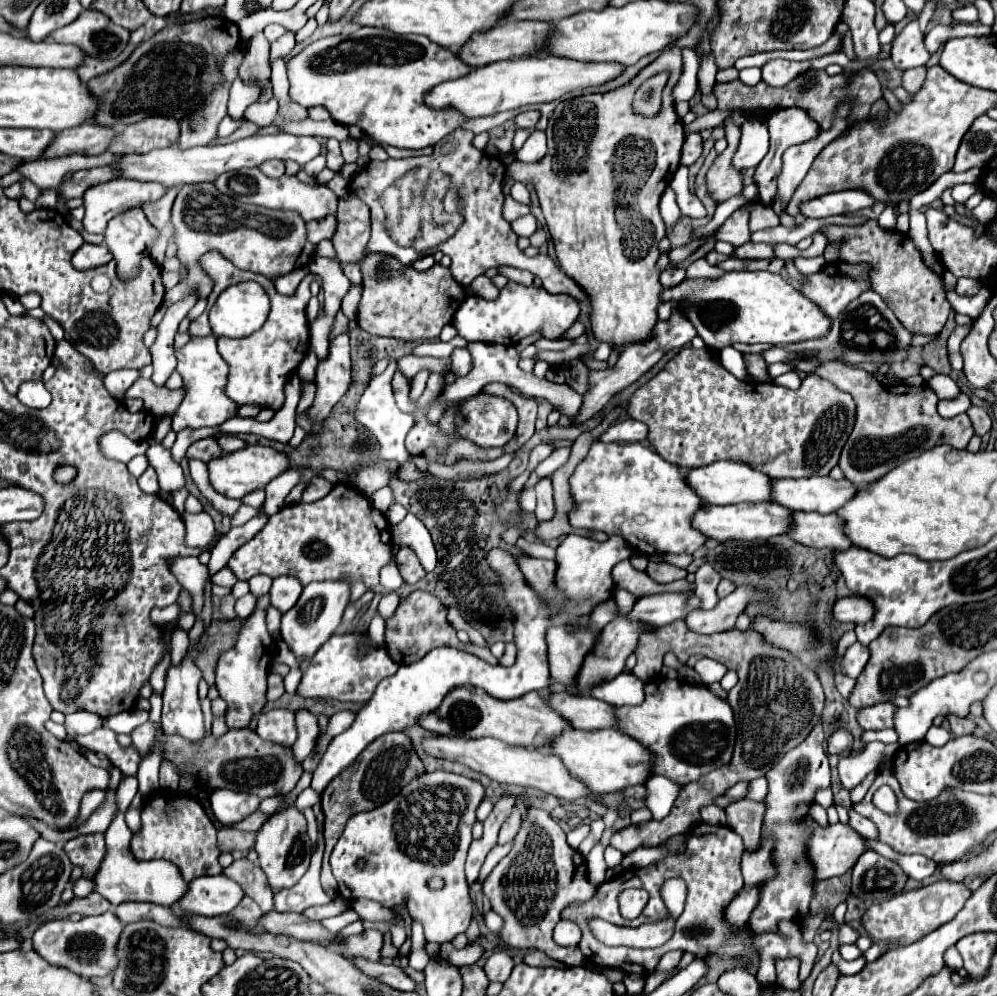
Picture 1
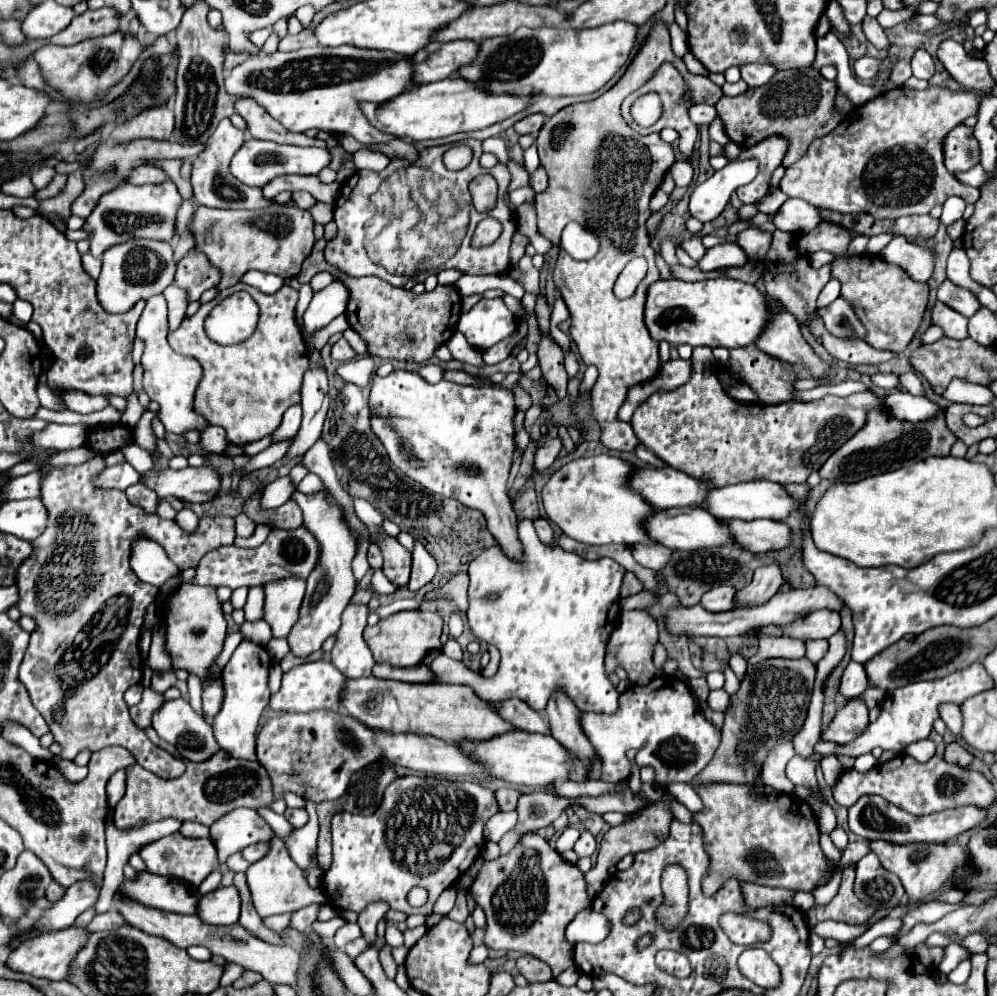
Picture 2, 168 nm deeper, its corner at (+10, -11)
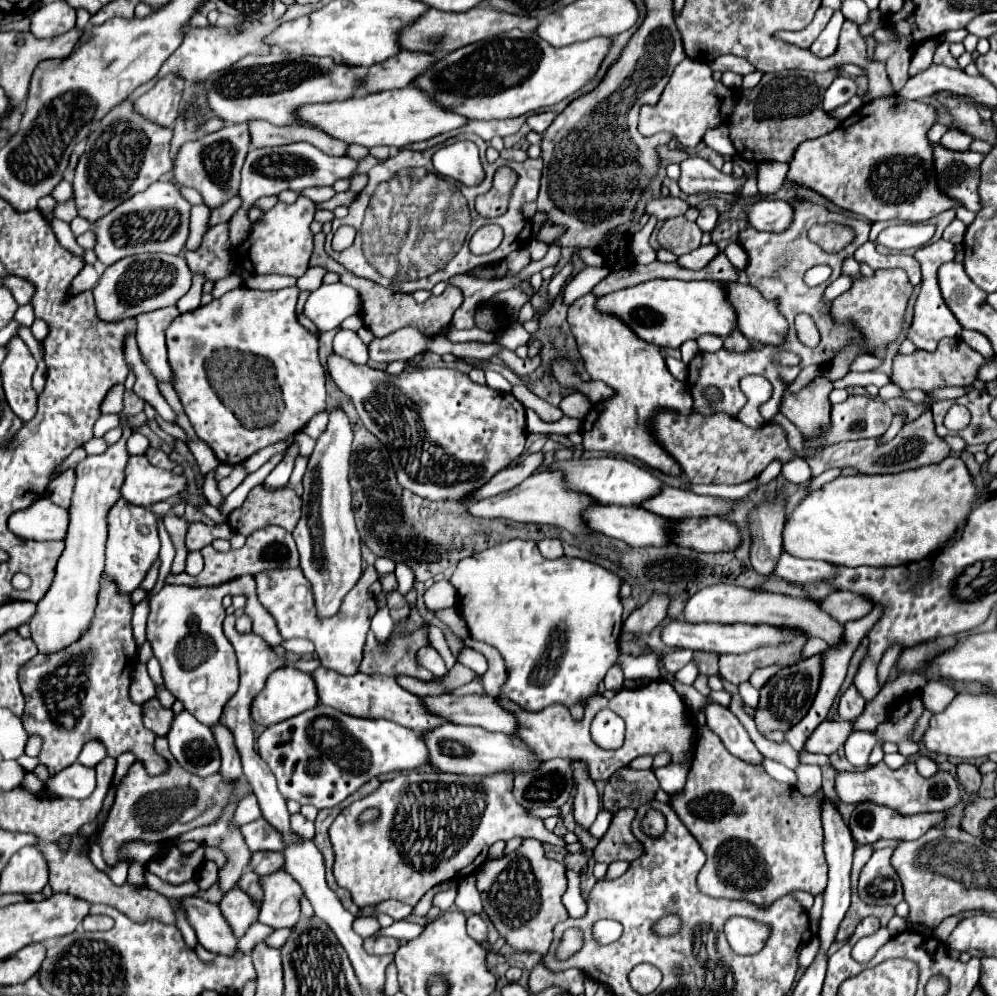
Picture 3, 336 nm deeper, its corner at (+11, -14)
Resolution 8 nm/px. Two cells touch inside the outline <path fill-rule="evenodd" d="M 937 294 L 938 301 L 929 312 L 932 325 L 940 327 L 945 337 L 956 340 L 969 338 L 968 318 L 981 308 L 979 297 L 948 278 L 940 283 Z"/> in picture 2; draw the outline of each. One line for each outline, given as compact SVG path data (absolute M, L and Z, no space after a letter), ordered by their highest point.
M944 279L940 283L937 291L937 299L945 303L957 313L961 313L964 317L970 318L981 308L975 293L968 288L964 288L955 284L951 279Z
M936 301L929 313L932 316L932 325L940 327L945 337L956 340L969 338L967 330L968 318L961 313L957 313L942 301Z

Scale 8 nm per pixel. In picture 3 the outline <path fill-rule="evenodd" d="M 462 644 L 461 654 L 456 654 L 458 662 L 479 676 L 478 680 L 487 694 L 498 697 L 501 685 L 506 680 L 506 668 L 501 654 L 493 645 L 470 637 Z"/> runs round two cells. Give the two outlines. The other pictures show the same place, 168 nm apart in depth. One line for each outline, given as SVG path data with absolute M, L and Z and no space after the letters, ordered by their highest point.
M467 637L462 644L485 656L488 662L488 670L478 680L481 681L480 683L487 694L498 697L501 685L506 680L506 668L501 654L493 645L473 640L470 637Z
M461 646L461 648L463 649L461 654L458 652L456 654L458 662L481 677L488 670L488 662L485 656L466 646Z

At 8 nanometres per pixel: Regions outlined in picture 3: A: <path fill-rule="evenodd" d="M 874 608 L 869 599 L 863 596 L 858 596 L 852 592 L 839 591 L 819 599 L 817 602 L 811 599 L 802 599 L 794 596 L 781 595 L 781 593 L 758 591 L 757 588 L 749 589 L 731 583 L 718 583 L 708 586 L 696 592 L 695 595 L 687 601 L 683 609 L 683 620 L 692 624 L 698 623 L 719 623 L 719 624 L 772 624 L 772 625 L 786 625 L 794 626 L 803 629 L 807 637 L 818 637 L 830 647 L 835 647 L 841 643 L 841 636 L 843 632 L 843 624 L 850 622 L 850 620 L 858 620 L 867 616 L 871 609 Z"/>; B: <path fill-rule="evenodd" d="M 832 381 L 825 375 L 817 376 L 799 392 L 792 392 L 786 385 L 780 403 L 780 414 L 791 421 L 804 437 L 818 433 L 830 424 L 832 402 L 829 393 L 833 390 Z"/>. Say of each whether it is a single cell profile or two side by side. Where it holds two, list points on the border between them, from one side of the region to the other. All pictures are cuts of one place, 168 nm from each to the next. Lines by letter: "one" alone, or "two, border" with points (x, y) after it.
A: two, border (817, 602), (822, 609), (842, 625)
B: one

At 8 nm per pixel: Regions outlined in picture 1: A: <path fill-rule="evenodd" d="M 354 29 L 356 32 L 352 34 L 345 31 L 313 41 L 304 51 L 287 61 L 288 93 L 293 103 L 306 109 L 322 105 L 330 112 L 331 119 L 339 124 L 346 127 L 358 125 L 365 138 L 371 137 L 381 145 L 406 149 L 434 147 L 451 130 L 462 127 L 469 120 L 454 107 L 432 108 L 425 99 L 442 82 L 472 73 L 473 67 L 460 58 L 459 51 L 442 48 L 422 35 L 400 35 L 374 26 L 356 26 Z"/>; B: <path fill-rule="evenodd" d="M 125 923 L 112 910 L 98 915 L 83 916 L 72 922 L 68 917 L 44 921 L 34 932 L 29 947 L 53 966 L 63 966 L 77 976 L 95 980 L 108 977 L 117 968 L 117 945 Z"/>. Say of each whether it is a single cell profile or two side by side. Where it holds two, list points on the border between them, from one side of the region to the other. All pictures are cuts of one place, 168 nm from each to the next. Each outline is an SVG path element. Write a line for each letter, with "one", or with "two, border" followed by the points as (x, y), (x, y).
A: one
B: one

